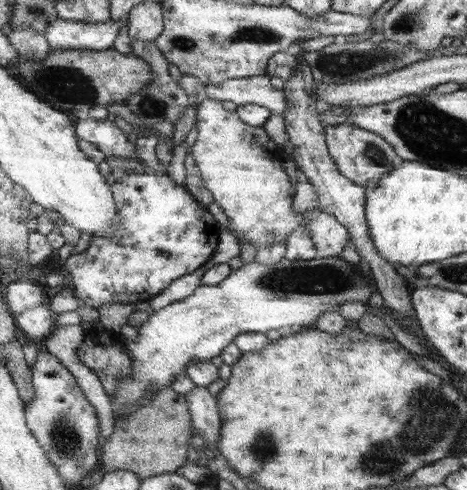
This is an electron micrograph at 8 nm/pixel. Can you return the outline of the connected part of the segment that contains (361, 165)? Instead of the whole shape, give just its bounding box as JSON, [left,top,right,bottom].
[325,123,404,186]

